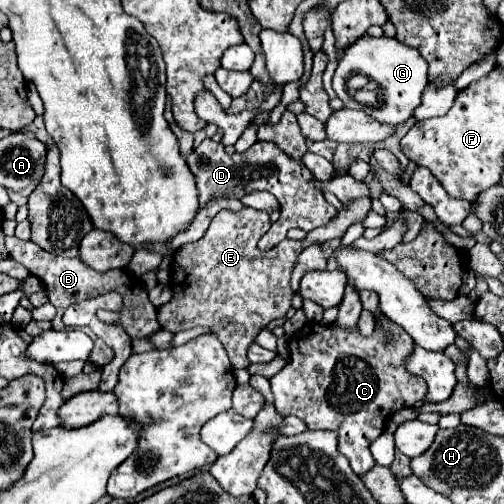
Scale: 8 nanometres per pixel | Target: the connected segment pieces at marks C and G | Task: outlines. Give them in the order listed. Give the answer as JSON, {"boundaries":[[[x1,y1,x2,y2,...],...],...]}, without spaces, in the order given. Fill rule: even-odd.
{"boundaries":[[[380,311,376,313,378,327,370,337,360,335,358,329,340,329,340,325,330,323,306,323,298,333,290,337,290,361,286,367,270,379,274,403,278,413,300,417,308,429,330,429,338,433,338,451,348,457,354,473,362,475,374,467,374,457,370,453,370,443,384,431,386,419,404,407,414,407,428,395,428,385,422,377,412,375,404,369,404,357,412,351,414,341]],[[366,33,366,37,358,37,356,43,348,45,348,49,342,51,338,69,334,73,334,91,342,99,344,107,364,111,376,121,382,121,388,125,392,125,392,121,396,121,398,125,398,123,404,123,408,117,412,117,412,111,420,105,420,95,426,85,428,85,428,65,424,57,418,53,418,49,412,49,410,45,404,45,394,37,386,37,386,35,372,37],[352,73,360,73,378,85,382,99,376,107,362,105,348,95,346,81]]]}

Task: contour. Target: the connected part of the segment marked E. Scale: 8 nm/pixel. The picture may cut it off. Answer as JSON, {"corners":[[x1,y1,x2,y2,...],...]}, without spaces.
{"corners":[[358,199,352,201,352,205,346,205,342,211,338,211,338,219,334,223,322,225,314,231,310,231,306,235,306,239,302,241,290,241,284,239,274,248,268,251,258,249,258,239,270,229,270,216,264,211,254,210,250,207,244,207,239,212,233,212,223,209,212,219,206,235,192,243,192,245,184,245,180,247,174,257,172,257,172,277,170,277,170,289,172,289,172,299,164,305,158,307,158,321,160,327,172,333,178,333,182,329,194,329,194,327,208,327,212,331,212,335,216,335,220,339,220,343,224,345,230,363,234,369,246,369,250,365,250,361,246,359,246,351,250,347,250,343,254,343,256,335,272,321,278,317,284,317,286,311,290,309,290,299,292,299,292,289,290,289,290,271,292,265,296,261,296,255,312,245,312,243,322,243,334,237,342,237,346,233,346,229,352,223,358,223,360,219,366,217,370,209,370,199]]}

